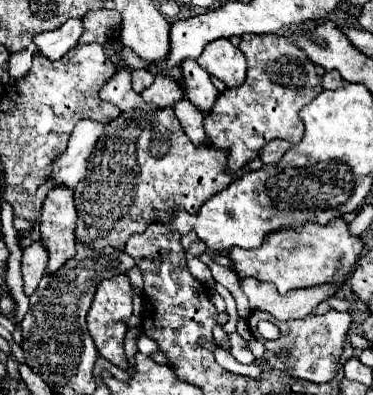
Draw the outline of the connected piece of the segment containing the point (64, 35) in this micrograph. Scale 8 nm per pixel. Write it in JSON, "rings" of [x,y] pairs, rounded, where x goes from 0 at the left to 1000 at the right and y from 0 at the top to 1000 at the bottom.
{"rings":[[[185,48],[153,78],[94,89],[88,109],[99,114],[105,139],[115,139],[121,149],[147,149],[153,154],[206,114],[217,84],[223,84],[217,48]]]}

